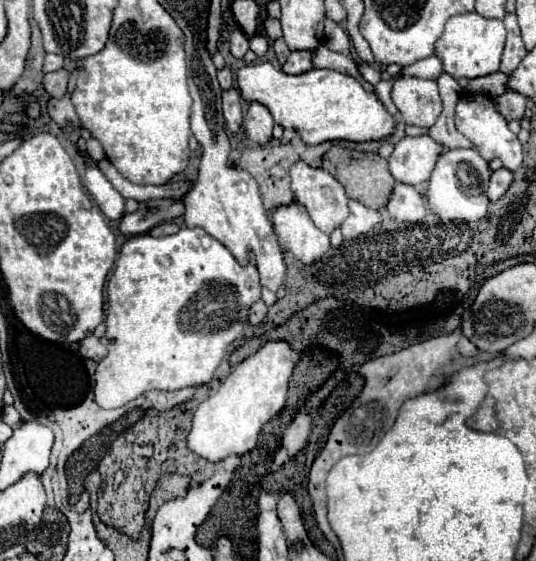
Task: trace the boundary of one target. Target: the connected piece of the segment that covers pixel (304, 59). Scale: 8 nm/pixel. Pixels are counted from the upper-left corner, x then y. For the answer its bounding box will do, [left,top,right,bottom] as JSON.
[282,50,312,72]

